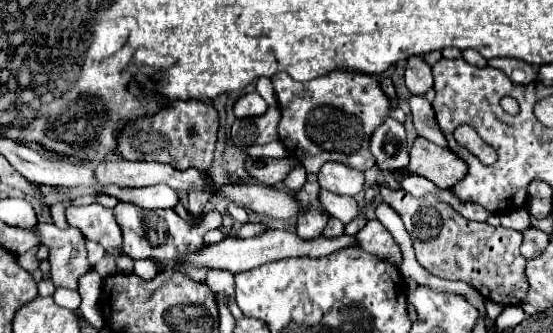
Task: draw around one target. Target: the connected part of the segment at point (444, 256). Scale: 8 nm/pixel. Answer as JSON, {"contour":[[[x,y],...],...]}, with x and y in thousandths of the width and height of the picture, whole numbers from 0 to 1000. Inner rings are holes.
{"contour":[[[694,568],[691,604],[727,652],[734,694],[752,712],[752,778],[770,814],[796,838],[839,844],[864,868],[879,898],[904,916],[940,916],[951,898],[958,856],[948,814],[951,784],[940,766],[940,694],[846,664],[817,634],[814,616],[796,610],[785,592],[749,598],[731,568]]]}

